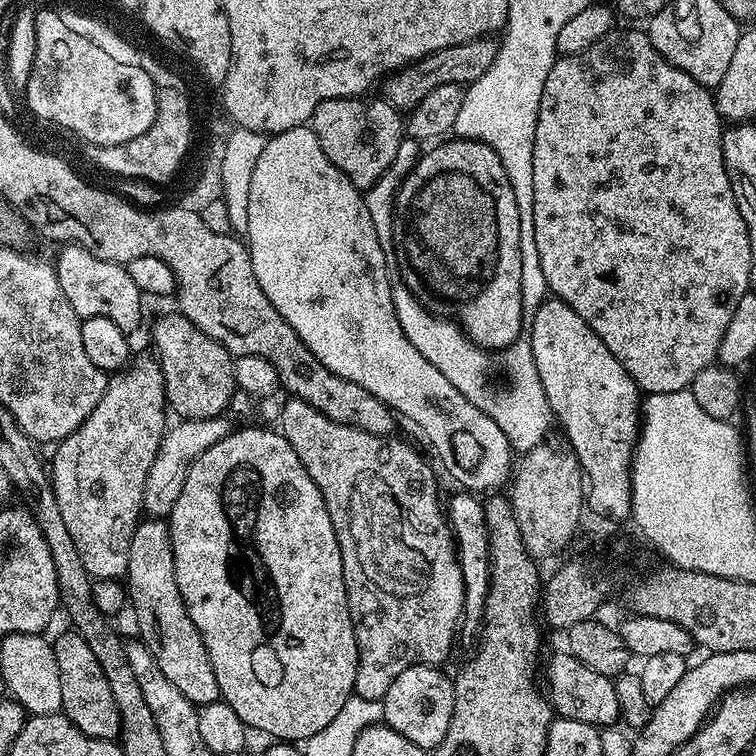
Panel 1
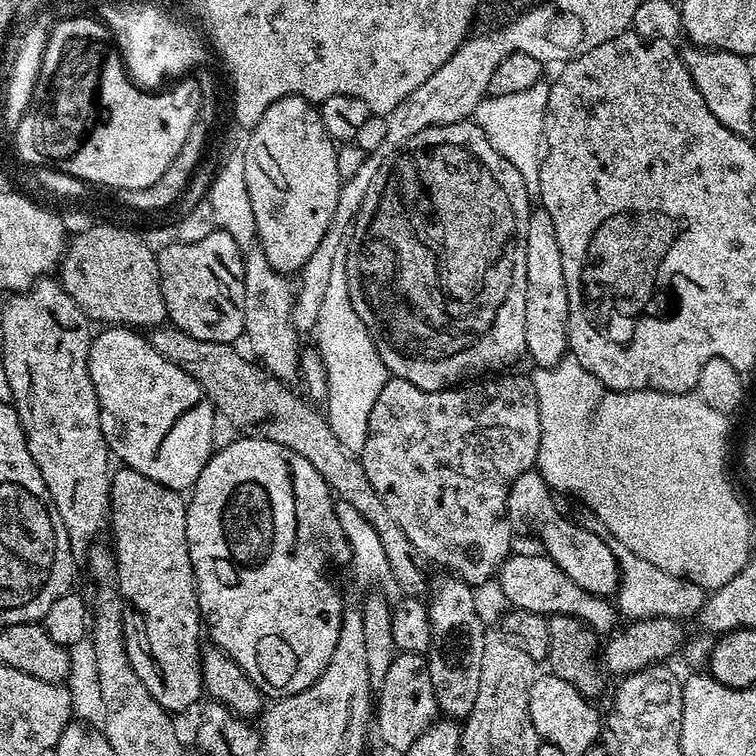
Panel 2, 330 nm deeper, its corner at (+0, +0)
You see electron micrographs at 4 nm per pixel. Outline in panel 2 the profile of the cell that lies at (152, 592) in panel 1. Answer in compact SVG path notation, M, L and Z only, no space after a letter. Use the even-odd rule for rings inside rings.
M127 466L117 469L110 476L108 498L111 543L116 554L116 583L124 601L124 641L128 647L128 661L134 666L138 678L142 678L146 690L150 690L169 714L195 709L201 703L200 696L205 695L200 669L202 617L186 542L186 500L177 489L162 486L162 482L154 482L154 478L138 474L138 470Z

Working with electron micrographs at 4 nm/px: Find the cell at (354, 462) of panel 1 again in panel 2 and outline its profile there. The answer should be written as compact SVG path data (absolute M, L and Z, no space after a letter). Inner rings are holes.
M252 250L244 258L244 285L246 286L246 322L244 336L252 347L251 355L262 365L269 377L292 382L300 371L301 337L292 321L294 284L285 273L274 270L259 250Z

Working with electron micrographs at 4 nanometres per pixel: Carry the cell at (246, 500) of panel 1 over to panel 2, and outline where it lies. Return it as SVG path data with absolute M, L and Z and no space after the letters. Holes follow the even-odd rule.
M255 434L241 435L241 440L232 440L225 448L217 447L213 451L212 456L206 462L206 466L202 466L202 474L198 474L196 483L190 489L190 495L186 500L186 542L190 550L190 562L194 570L194 578L196 579L196 593L198 594L198 606L200 607L200 614L202 617L203 627L206 629L206 636L208 636L215 647L221 648L226 654L230 654L230 658L234 658L234 662L238 662L238 666L242 666L242 670L246 670L246 674L250 678L250 682L254 682L254 686L258 686L258 690L268 698L283 698L286 696L293 696L302 690L309 688L317 678L322 675L328 668L330 662L330 654L334 654L334 646L338 646L338 632L342 626L342 614L344 613L345 601L340 600L340 592L336 589L336 584L332 581L332 576L328 573L328 564L344 564L347 565L352 559L352 552L348 549L348 539L342 530L342 526L336 517L337 505L332 504L334 501L333 493L328 487L328 483L322 479L320 472L314 470L314 466L310 466L310 462L306 462L306 458L302 458L302 454L294 454L294 450L290 450L286 446L278 446L278 442L270 442L264 437Z

